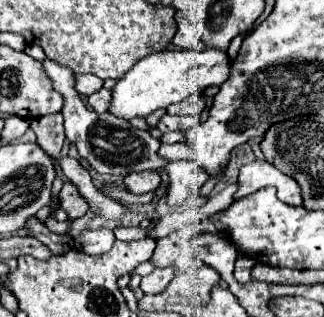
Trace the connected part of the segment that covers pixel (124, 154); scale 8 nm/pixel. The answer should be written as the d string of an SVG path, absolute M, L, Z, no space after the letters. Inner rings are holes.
M50 58L42 60L42 66L44 66L44 72L50 78L52 86L64 98L62 116L64 116L66 138L72 144L76 144L80 156L86 158L98 174L112 174L112 176L122 174L122 176L128 176L132 172L156 170L156 168L166 166L166 160L156 156L156 150L158 150L160 142L156 138L152 138L148 132L132 128L128 122L124 122L122 118L116 118L114 114L96 114L94 110L88 110L84 106L80 94L76 92L74 70L70 70L64 64L52 62Z

